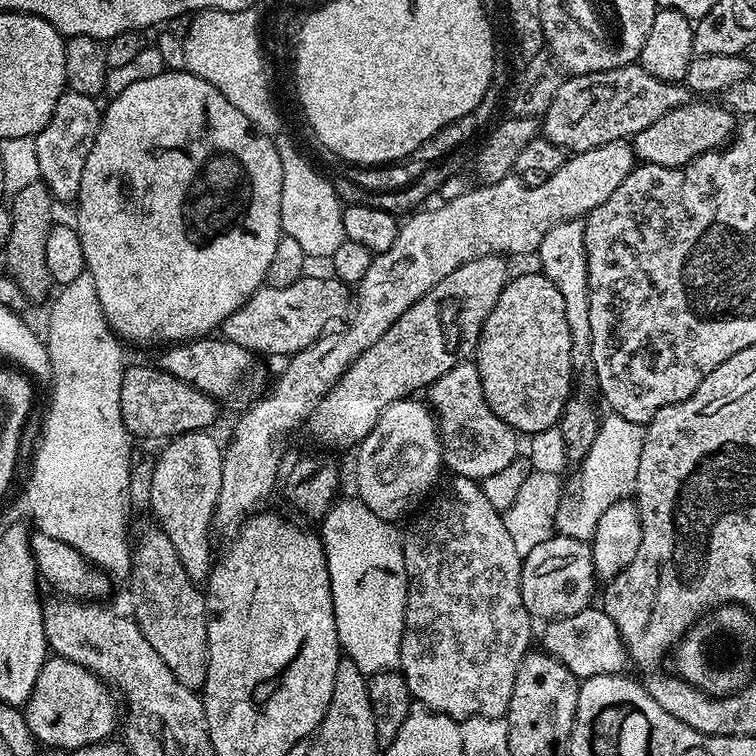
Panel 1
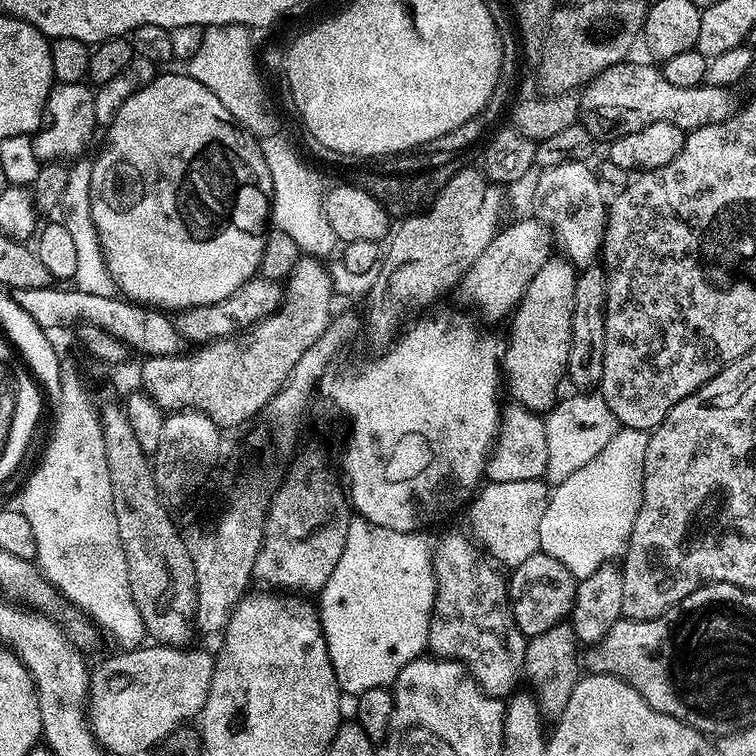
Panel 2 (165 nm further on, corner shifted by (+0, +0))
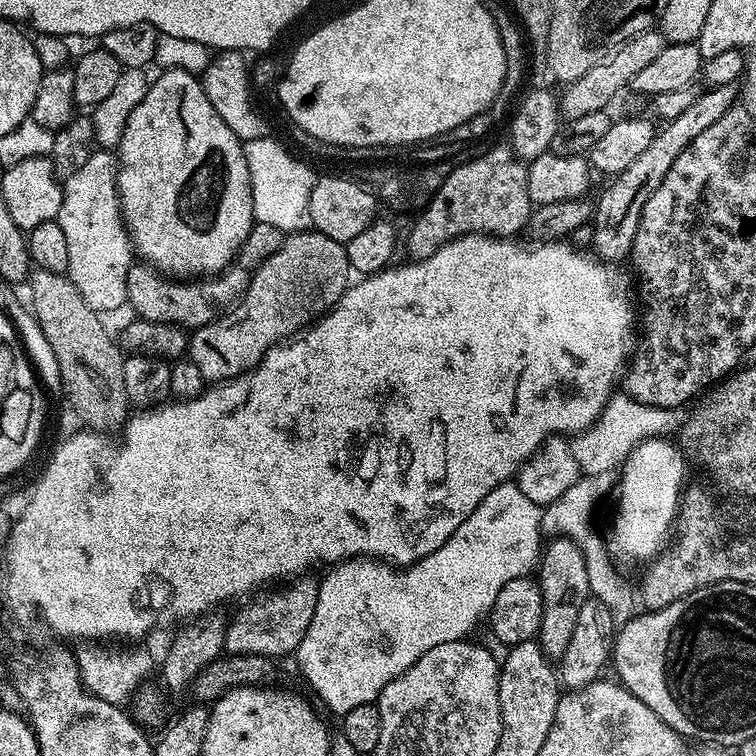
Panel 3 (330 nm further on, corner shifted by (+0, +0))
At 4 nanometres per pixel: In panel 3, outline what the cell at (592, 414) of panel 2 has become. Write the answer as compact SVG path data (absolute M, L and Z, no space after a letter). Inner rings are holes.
M620 390L608 399L600 417L571 441L572 453L583 475L615 473L639 444L657 438L675 437L684 427L685 419L684 408L646 406Z

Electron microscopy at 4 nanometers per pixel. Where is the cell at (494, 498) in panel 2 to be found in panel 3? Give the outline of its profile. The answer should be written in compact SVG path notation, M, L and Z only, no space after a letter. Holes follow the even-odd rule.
M514 482L499 484L497 488L490 490L490 494L486 494L486 498L482 498L482 502L478 502L476 509L466 518L466 522L462 522L462 526L458 526L458 530L454 530L454 534L445 544L438 546L438 550L434 550L434 554L422 558L416 564L407 565L400 571L387 563L371 558L356 558L351 562L341 562L335 565L329 571L332 573L324 581L322 579L319 581L316 589L318 602L314 606L314 618L310 618L310 630L306 630L306 638L302 638L302 642L296 647L294 653L294 661L296 660L297 666L300 667L305 682L316 691L317 698L330 711L336 712L335 714L343 714L354 710L354 706L379 701L380 691L391 680L402 675L407 668L414 666L414 662L418 662L418 658L422 658L422 654L426 654L426 650L434 650L434 646L442 646L442 642L465 639L469 635L467 632L479 620L481 623L487 617L488 611L492 609L494 598L498 598L498 590L502 590L502 586L506 586L506 582L514 582L514 578L527 576L537 567L542 551L541 515L541 505L530 502L530 498L526 498L526 494L522 494L522 490Z

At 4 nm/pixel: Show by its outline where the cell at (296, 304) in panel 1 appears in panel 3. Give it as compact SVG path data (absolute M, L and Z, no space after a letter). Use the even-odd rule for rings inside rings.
M136 262L124 283L124 296L139 319L176 324L185 330L195 330L223 316L244 297L249 275L249 269L229 266L222 272L203 278L169 278L147 262Z

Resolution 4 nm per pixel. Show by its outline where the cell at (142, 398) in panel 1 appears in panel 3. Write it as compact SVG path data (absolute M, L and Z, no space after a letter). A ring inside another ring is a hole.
M315 230L285 235L284 245L274 250L274 254L270 254L270 258L262 262L262 266L251 269L244 297L223 316L195 329L189 335L187 359L201 371L201 376L206 382L232 380L243 372L252 371L272 348L293 339L303 332L306 326L319 320L324 313L332 311L350 287L348 276L350 277L348 255L344 245L334 238L326 238L326 234Z

